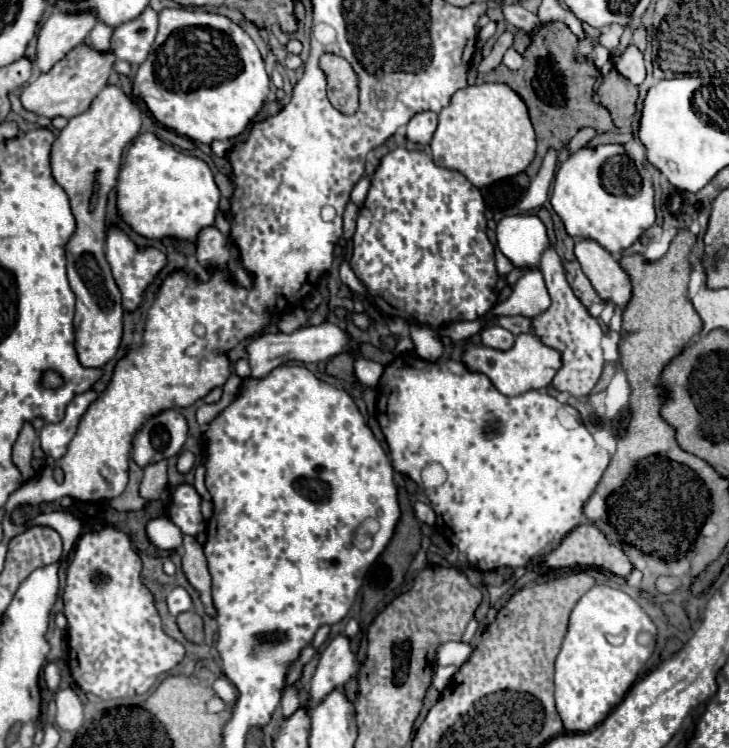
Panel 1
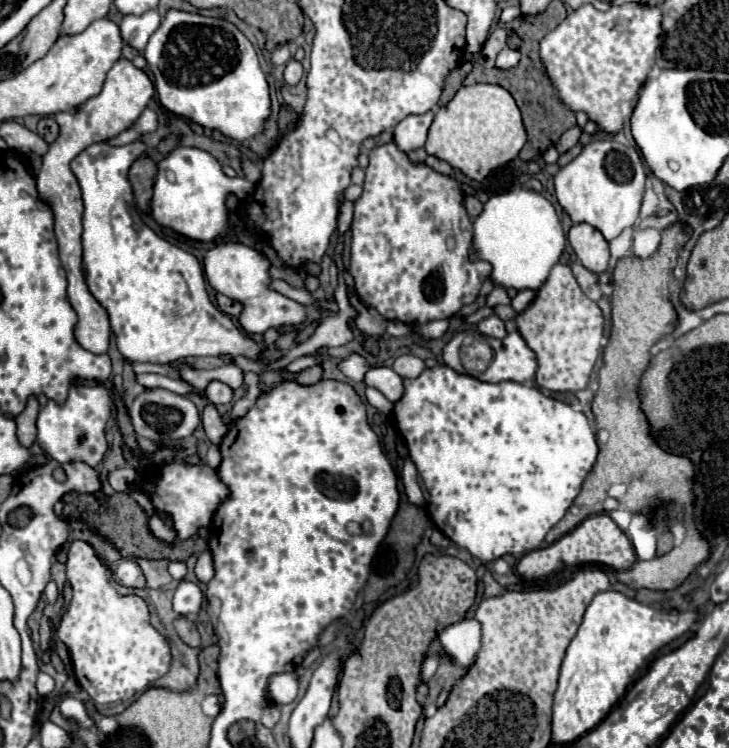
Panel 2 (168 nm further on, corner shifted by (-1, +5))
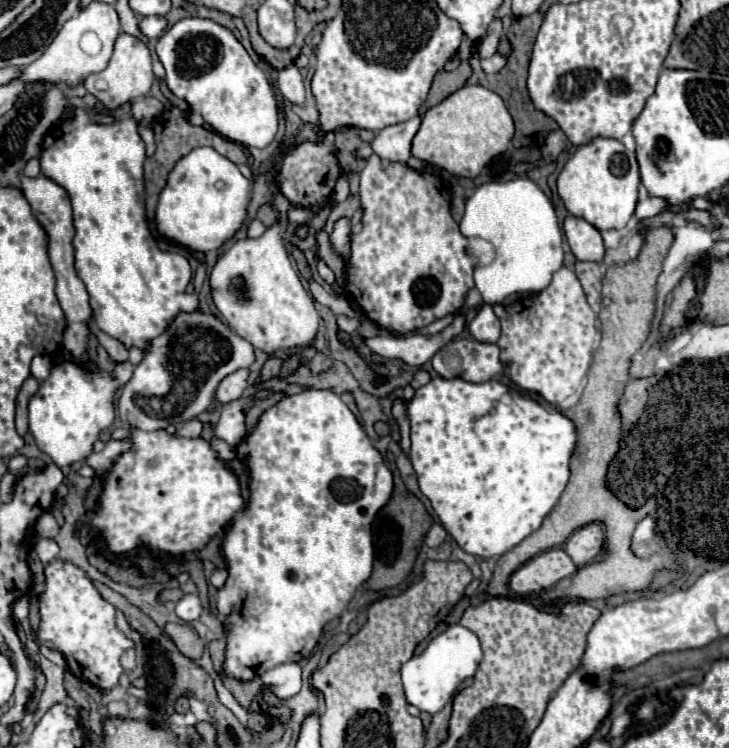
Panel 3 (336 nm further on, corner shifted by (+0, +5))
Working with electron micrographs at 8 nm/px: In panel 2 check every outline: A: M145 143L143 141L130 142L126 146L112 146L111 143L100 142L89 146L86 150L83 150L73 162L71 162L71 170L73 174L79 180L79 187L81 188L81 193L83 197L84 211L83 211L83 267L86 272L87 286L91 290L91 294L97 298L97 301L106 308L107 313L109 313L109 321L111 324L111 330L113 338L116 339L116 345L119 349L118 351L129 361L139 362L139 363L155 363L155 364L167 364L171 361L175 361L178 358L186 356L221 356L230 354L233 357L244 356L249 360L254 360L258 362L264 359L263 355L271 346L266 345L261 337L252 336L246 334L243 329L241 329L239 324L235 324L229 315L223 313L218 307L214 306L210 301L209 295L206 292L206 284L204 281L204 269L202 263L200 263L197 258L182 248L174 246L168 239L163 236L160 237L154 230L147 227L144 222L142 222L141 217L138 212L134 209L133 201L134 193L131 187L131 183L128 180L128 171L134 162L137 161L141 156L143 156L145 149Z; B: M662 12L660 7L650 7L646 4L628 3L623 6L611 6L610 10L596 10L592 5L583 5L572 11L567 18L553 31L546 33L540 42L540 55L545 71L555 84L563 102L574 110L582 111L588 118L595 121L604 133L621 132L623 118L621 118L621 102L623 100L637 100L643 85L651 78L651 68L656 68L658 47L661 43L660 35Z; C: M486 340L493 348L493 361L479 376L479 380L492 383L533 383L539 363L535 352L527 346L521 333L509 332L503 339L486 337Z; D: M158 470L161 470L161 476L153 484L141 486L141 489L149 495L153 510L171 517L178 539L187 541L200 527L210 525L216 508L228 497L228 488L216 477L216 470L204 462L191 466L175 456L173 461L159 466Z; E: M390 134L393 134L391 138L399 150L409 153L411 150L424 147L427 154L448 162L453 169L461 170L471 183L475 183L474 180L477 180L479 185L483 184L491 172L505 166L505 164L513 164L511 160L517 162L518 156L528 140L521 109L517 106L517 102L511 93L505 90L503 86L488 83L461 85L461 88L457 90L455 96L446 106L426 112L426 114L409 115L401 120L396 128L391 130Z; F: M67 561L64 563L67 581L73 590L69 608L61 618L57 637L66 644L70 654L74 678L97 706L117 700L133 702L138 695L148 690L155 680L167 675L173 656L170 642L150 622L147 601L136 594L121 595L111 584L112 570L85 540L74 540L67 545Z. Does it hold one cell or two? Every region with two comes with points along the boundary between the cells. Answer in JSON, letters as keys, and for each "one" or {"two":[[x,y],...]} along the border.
{"A":"one","B":"one","C":"one","D":"one","E":{"two":[[435,111],[428,128],[424,146]]},"F":"one"}

